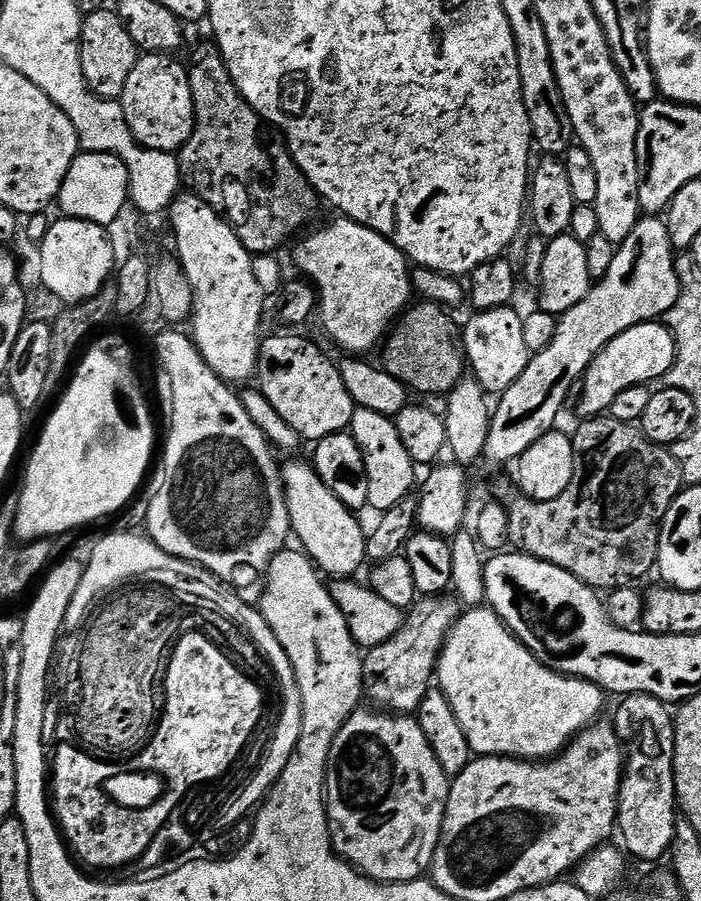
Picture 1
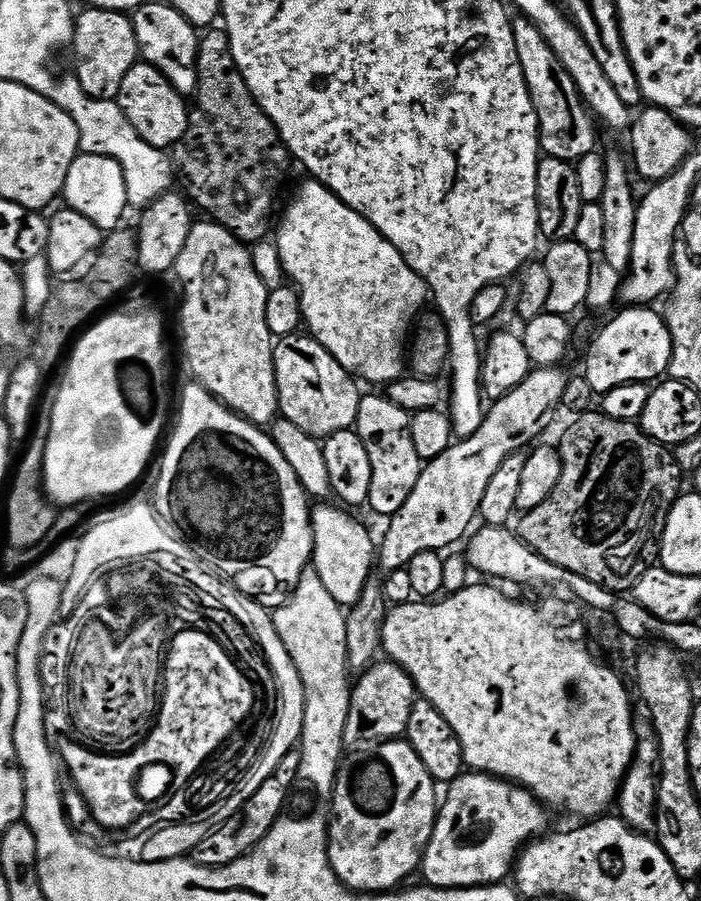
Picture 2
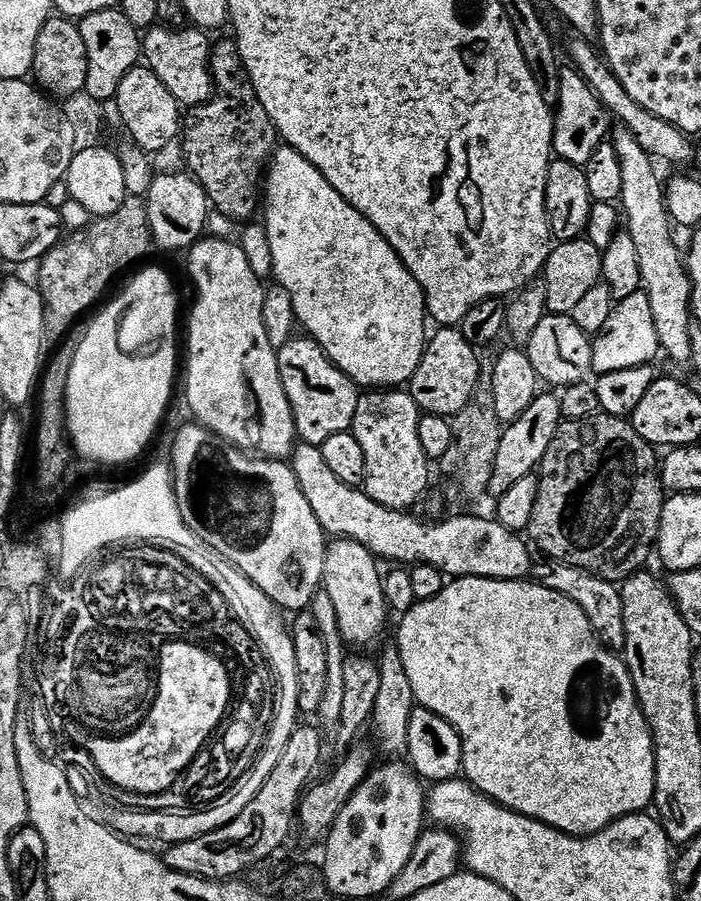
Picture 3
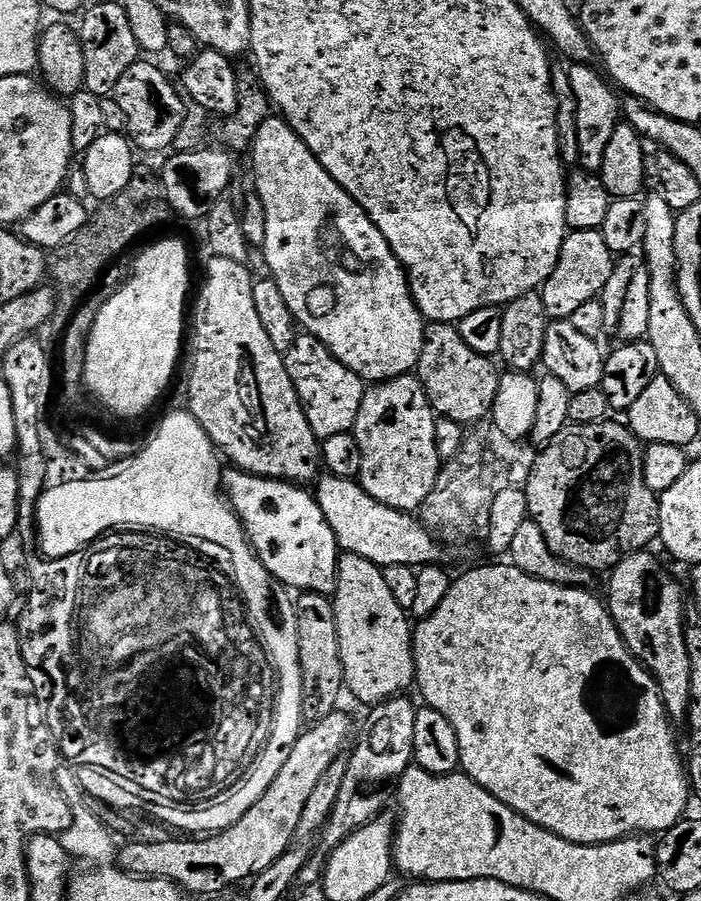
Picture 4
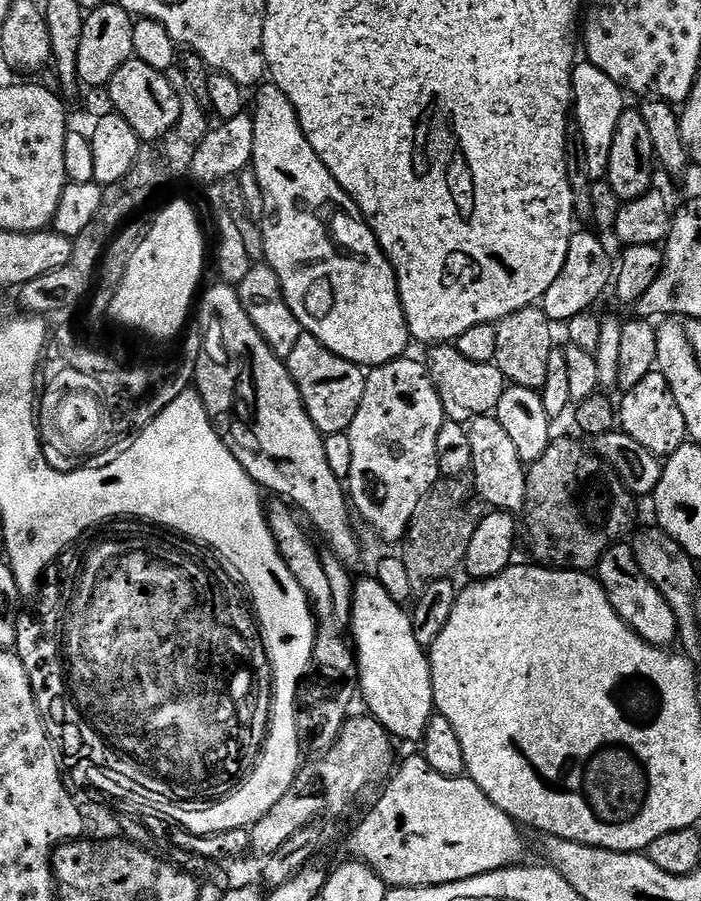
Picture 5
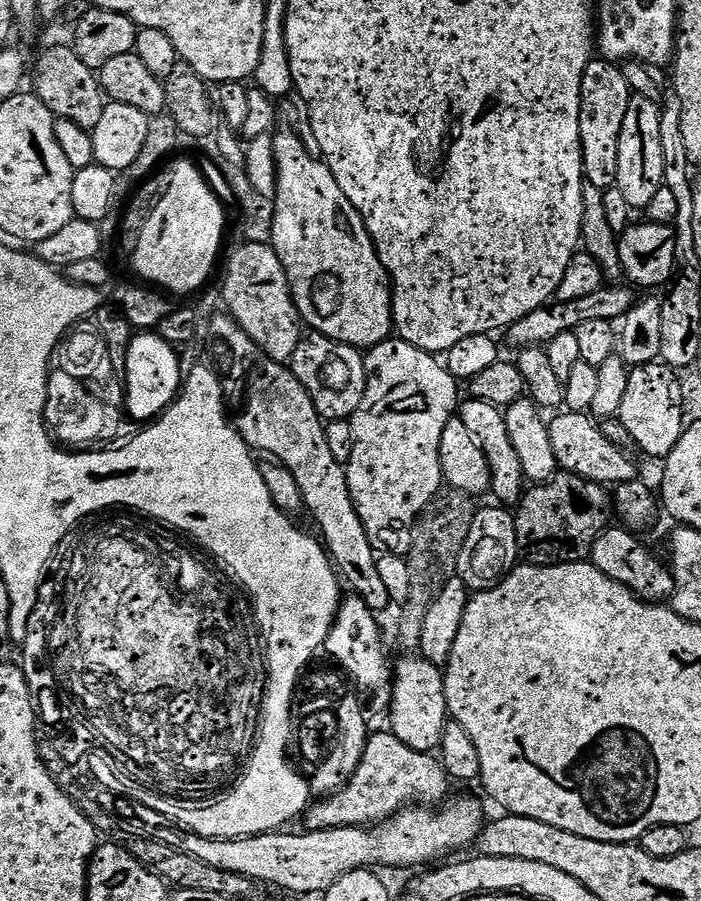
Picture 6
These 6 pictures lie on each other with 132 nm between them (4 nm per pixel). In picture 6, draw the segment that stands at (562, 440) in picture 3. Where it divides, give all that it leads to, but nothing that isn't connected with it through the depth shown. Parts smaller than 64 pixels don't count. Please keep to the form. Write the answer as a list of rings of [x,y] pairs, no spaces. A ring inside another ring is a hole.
[[[561,471],[544,484],[529,487],[514,512],[519,559],[538,568],[587,561],[594,542],[609,527],[608,512],[610,516],[613,508],[613,497],[605,485],[569,472]]]

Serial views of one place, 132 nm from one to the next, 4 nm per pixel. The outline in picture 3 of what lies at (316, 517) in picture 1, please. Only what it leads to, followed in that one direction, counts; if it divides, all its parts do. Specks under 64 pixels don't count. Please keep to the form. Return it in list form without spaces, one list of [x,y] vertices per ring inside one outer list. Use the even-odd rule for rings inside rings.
[[[336,538],[328,544],[322,588],[330,602],[334,602],[336,626],[345,645],[372,644],[384,632],[384,619],[390,616],[390,609],[384,597],[382,568],[379,566],[377,557],[358,542]]]

